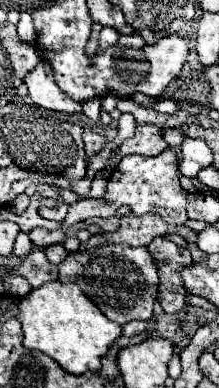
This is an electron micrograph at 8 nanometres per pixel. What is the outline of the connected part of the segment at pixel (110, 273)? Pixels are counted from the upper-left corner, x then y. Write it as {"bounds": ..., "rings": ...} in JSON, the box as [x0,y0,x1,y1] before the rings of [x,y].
{"bounds":[58,247,158,325],"rings":[[[120,247],[116,257],[102,257],[102,251],[70,253],[58,265],[58,281],[76,283],[84,295],[112,321],[124,325],[134,319],[152,319],[152,305],[158,289],[158,269],[146,247]]]}

